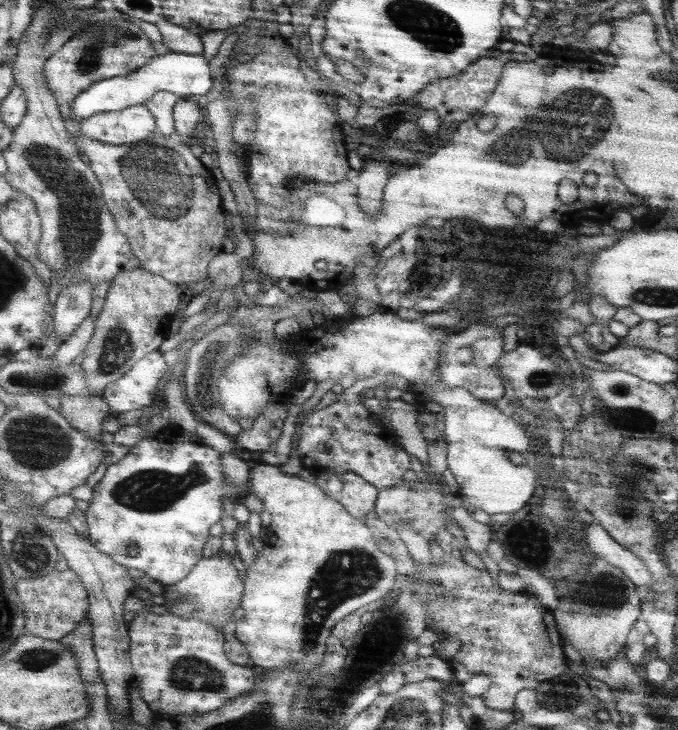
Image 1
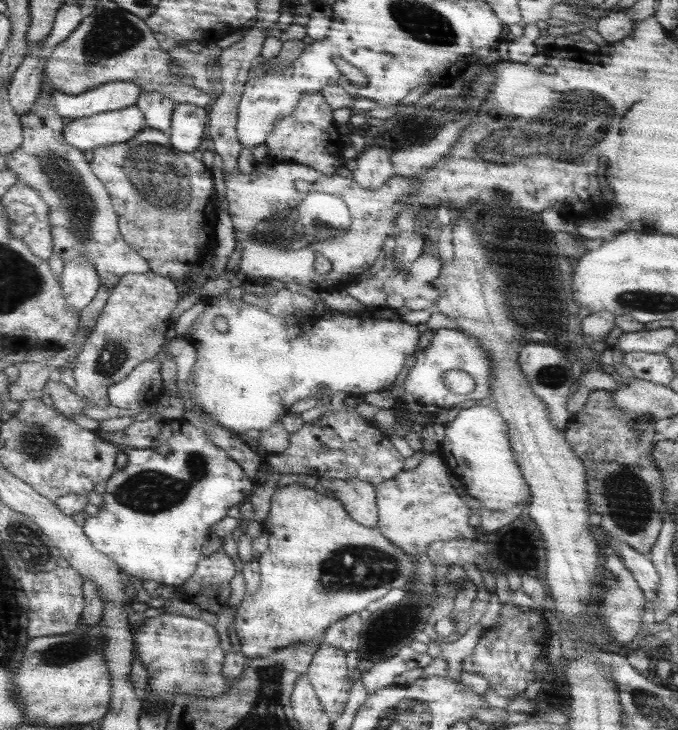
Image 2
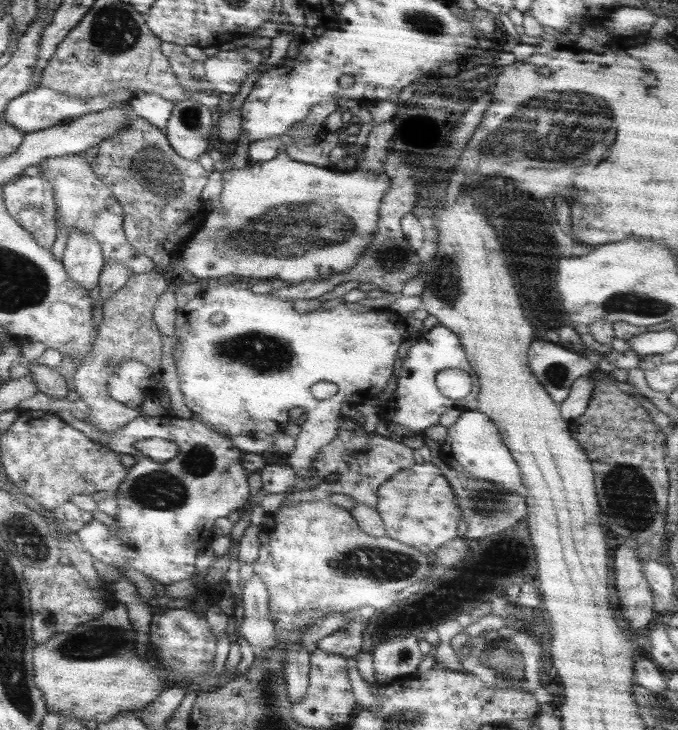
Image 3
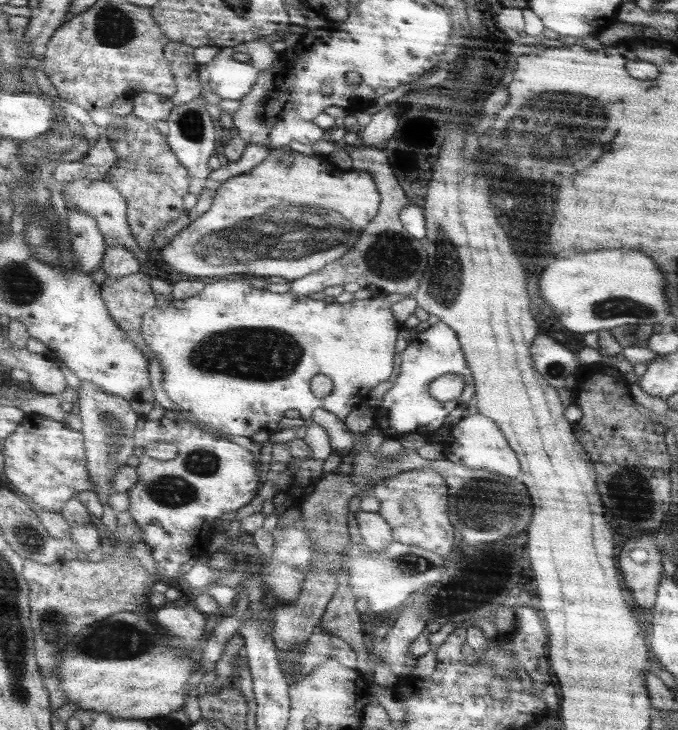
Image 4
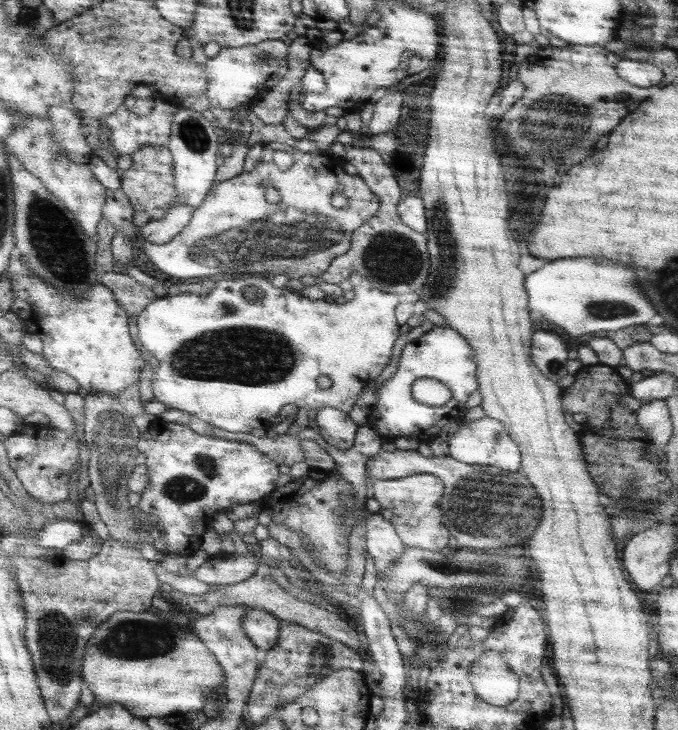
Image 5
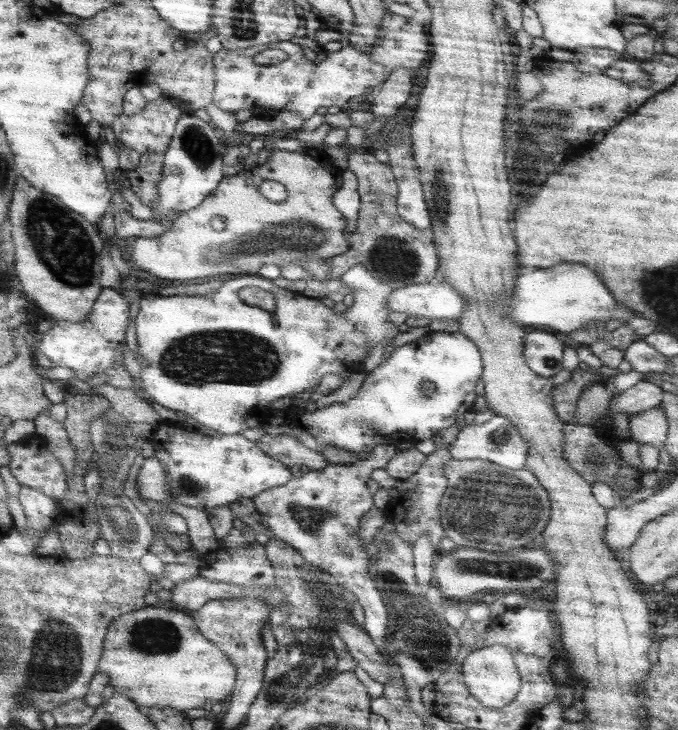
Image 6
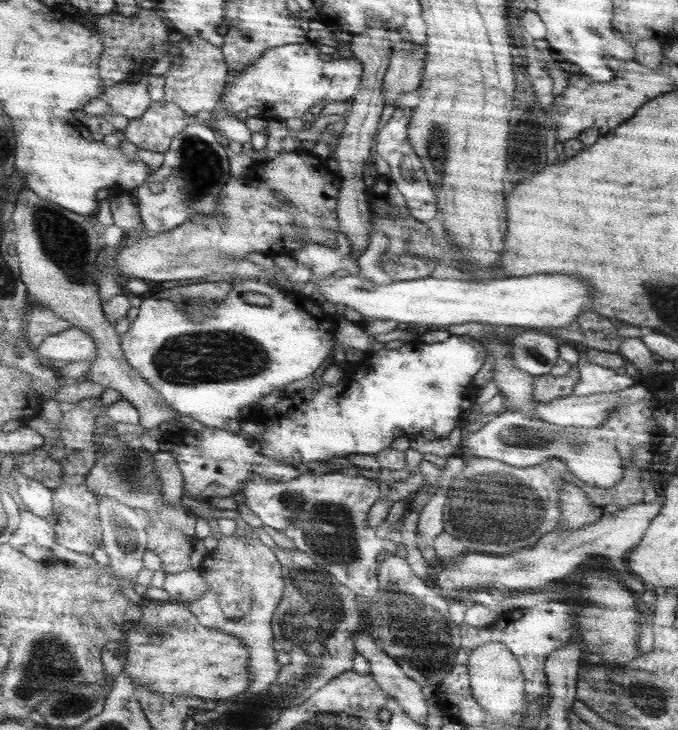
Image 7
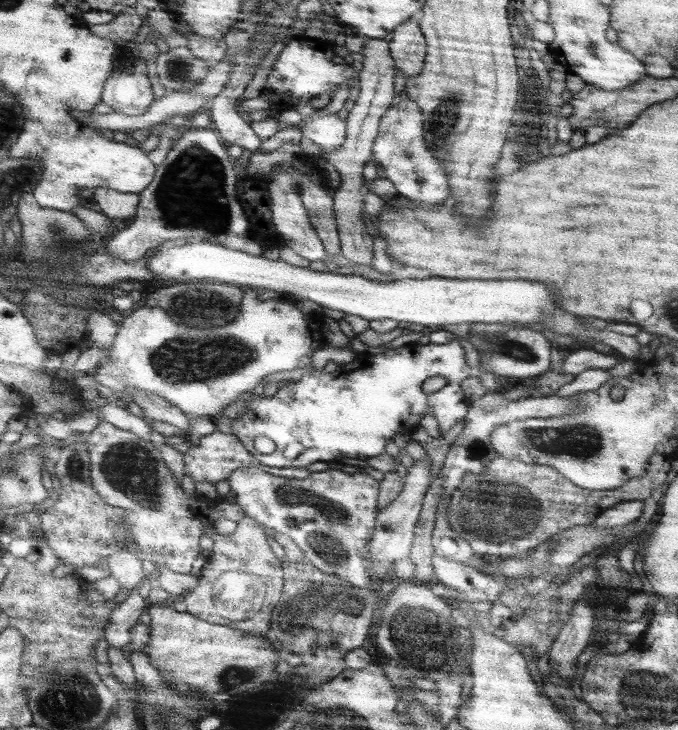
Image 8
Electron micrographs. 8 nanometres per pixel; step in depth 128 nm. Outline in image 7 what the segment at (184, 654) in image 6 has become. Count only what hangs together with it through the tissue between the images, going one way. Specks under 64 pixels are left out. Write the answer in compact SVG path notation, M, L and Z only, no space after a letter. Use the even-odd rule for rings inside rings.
M148 600L143 603L142 609L143 616L123 628L123 670L131 674L138 687L145 687L157 693L163 701L173 702L190 697L218 701L247 692L251 684L250 649L242 640L219 629L207 628L207 625L203 625L194 615L188 604Z

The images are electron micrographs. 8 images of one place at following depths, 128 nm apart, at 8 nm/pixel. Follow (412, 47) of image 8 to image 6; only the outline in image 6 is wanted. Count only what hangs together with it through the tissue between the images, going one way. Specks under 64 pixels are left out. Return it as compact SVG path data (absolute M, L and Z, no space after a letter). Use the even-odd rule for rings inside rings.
M406 68L392 70L381 84L370 90L373 101L368 111L377 118L387 119L388 116L393 116L409 98L413 86L411 76L411 70L407 72Z

